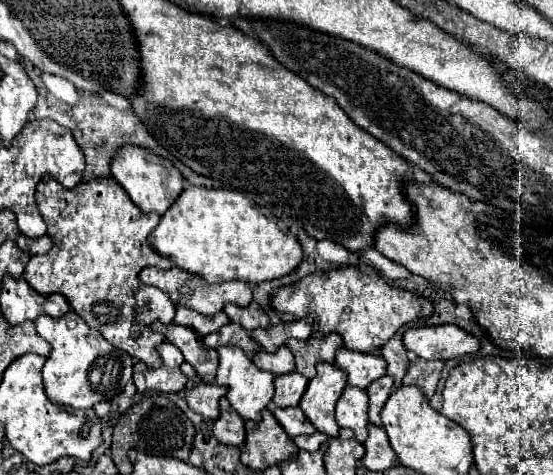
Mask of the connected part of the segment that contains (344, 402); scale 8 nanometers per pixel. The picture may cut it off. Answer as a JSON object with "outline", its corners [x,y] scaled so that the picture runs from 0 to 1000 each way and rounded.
{"outline":[[[626,813],[615,842],[608,846],[608,888],[615,901],[633,901],[647,931],[665,918],[665,829],[655,817]]]}

